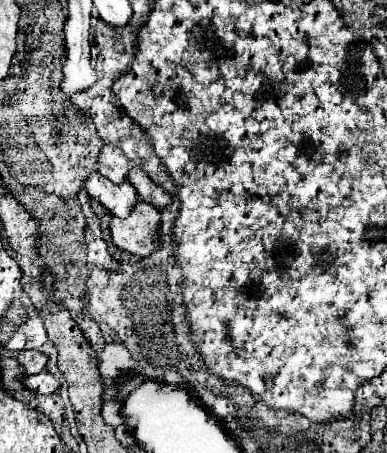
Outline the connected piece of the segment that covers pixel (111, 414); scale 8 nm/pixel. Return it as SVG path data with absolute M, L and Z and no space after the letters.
M108 399L102 407L102 417L106 419L108 425L118 427L124 423L124 415L122 415L122 401L118 399Z

